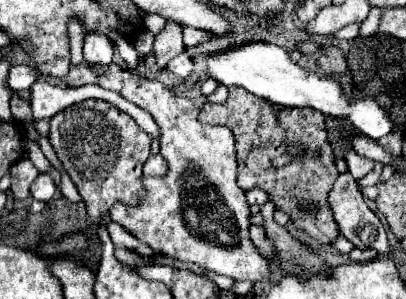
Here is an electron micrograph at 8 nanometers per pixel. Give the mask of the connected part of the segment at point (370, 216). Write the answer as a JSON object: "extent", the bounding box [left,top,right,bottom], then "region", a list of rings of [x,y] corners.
{"extent":[328,174,390,254],"region":[[[340,174],[338,180],[334,182],[334,188],[328,196],[328,204],[332,208],[332,214],[334,214],[334,220],[340,228],[340,234],[350,240],[356,248],[364,250],[364,248],[374,248],[378,250],[380,254],[388,254],[390,252],[390,246],[388,246],[388,238],[386,238],[386,230],[380,222],[380,218],[368,208],[368,204],[364,202],[360,190],[356,188],[356,182],[352,178],[352,174]]]}

